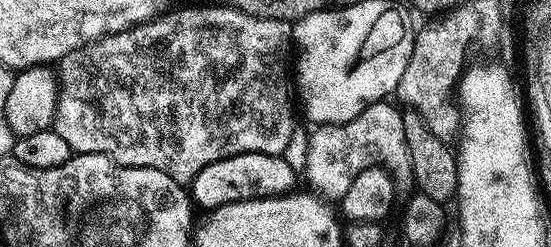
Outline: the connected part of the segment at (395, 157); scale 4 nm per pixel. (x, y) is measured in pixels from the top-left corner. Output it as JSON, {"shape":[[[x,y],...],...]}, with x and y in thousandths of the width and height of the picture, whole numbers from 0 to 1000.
{"shape":[[[702,405],[681,409],[668,425],[657,466],[635,482],[619,506],[575,506],[559,555],[559,607],[552,619],[552,700],[568,769],[590,806],[615,806],[628,789],[635,741],[657,692],[664,692],[681,668],[699,676],[713,704],[746,704],[744,611],[737,595],[737,514],[733,510],[733,457],[719,445],[715,429],[704,425]]]}

